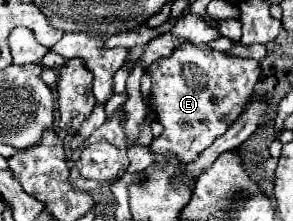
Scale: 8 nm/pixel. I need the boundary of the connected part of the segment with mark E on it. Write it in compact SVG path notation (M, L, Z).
M183 44L171 58L157 60L149 72L153 78L153 100L149 106L165 128L149 148L159 154L175 154L183 164L193 162L201 150L225 134L243 112L253 86L263 76L257 60L213 52L205 44Z

